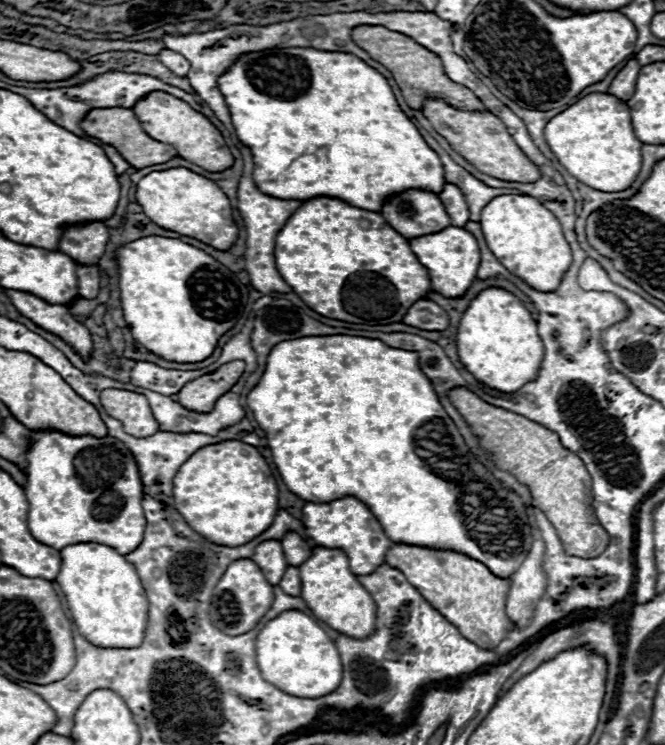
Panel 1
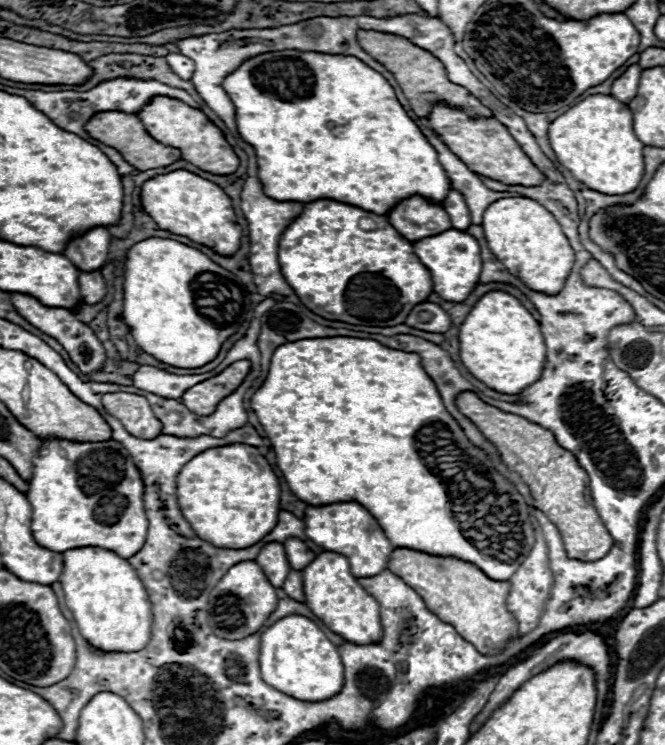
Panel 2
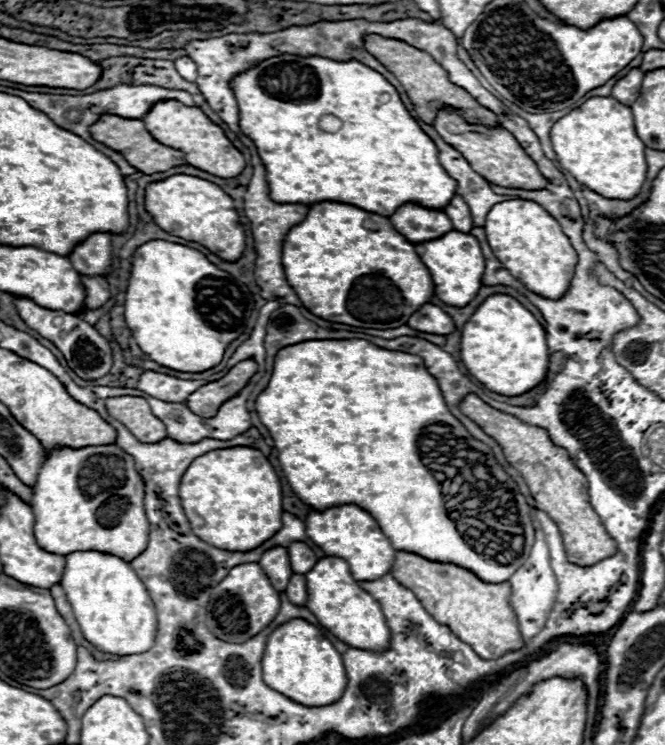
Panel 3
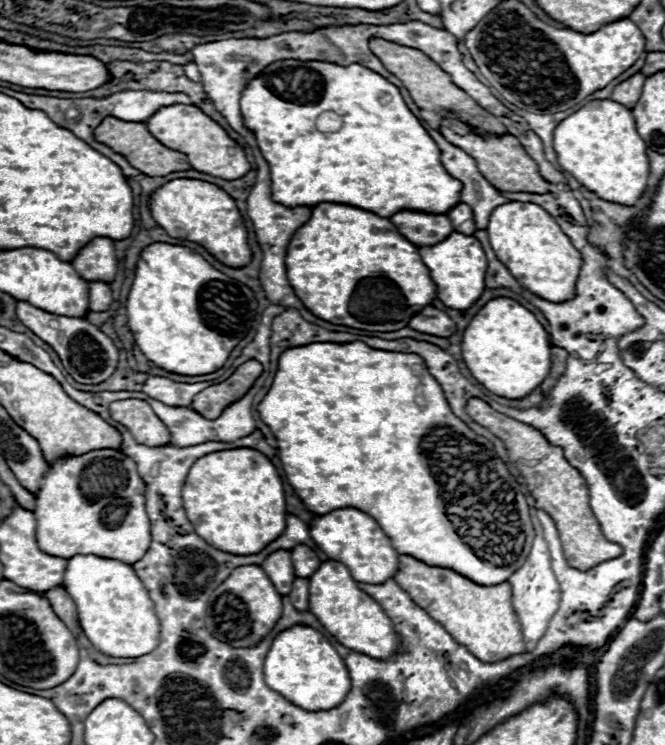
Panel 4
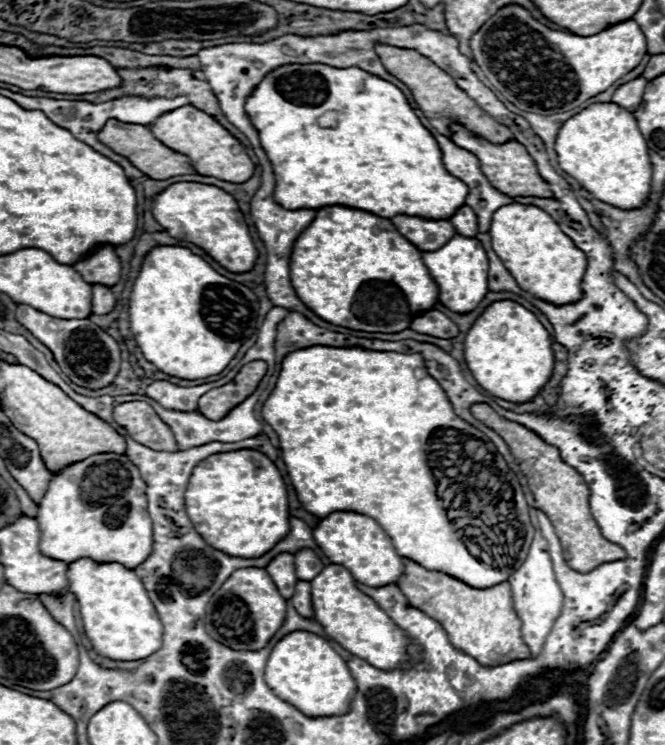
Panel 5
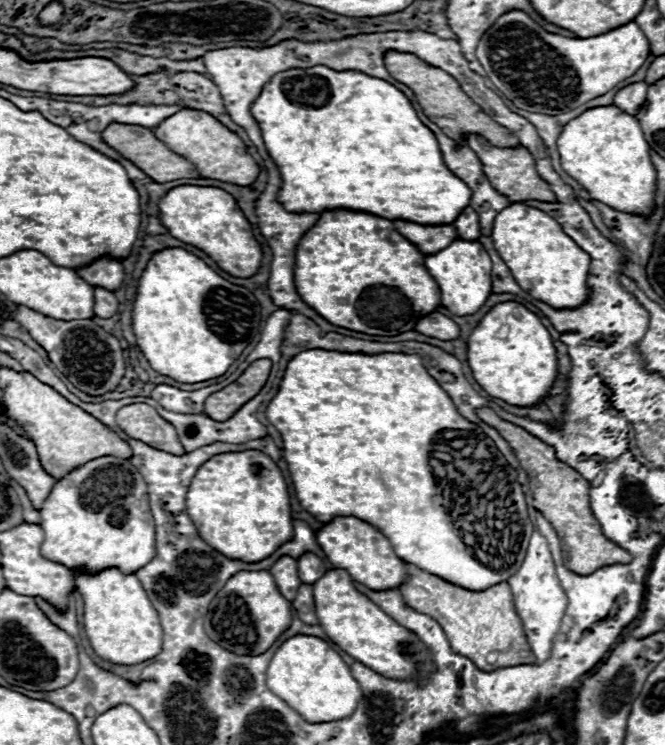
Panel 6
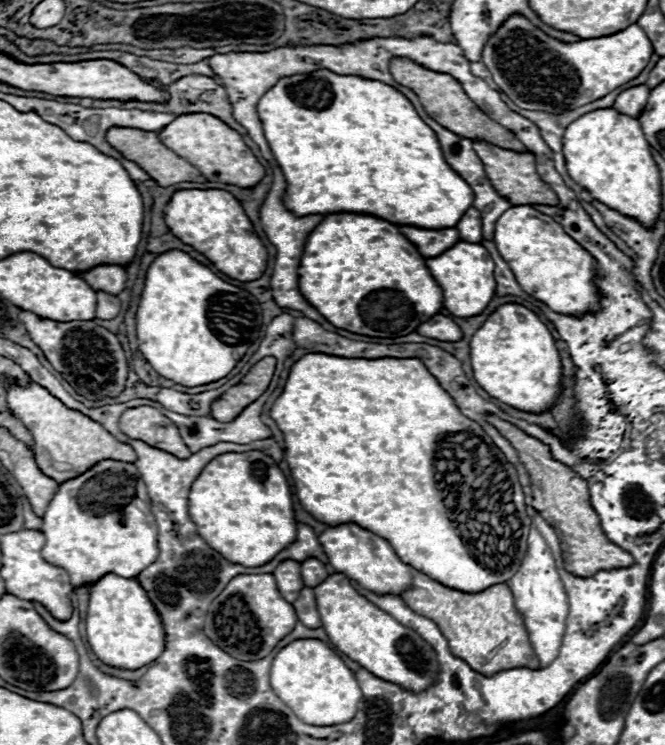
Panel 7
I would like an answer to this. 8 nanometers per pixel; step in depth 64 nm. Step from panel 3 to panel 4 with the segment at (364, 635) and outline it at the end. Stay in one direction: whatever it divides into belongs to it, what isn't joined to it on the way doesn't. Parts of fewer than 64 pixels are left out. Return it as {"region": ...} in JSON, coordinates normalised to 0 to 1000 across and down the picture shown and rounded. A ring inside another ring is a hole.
{"region":[[[493,752],[463,776],[466,781],[466,821],[481,832],[481,838],[520,870],[550,878],[562,886],[583,886],[598,878],[602,856],[592,838],[577,824],[571,811],[544,795],[535,779],[526,773],[514,754]]]}

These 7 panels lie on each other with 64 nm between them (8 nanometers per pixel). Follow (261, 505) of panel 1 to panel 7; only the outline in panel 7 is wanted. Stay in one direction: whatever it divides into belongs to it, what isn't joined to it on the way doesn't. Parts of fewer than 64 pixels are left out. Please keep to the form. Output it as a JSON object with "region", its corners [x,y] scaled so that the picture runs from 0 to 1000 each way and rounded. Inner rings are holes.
{"region":[[[376,604],[376,607],[343,607],[325,612],[319,620],[310,623],[298,644],[286,655],[283,666],[283,685],[286,695],[298,706],[298,717],[322,733],[340,752],[358,754],[370,762],[385,762],[406,754],[418,741],[424,741],[436,728],[445,725],[445,695],[439,682],[439,660],[433,652],[430,639],[418,628],[418,623],[400,612],[397,607]]]}

